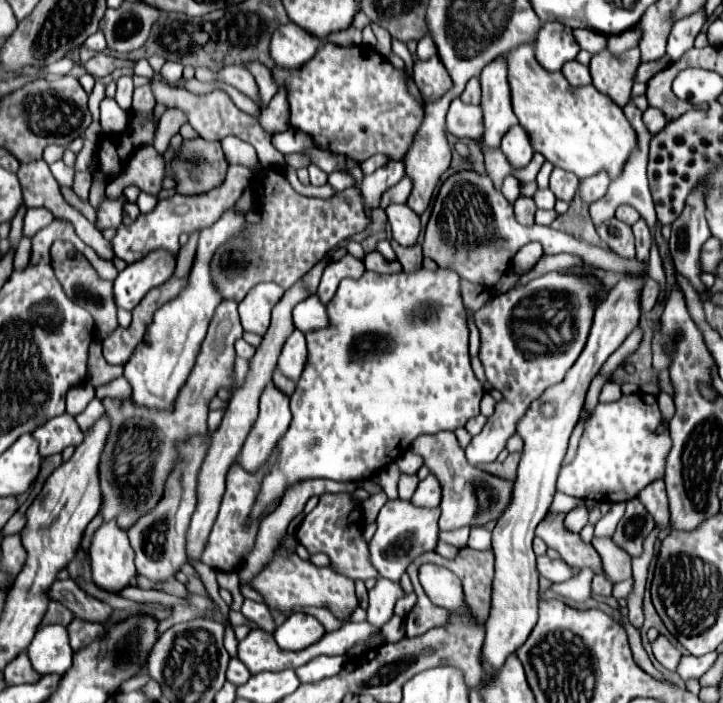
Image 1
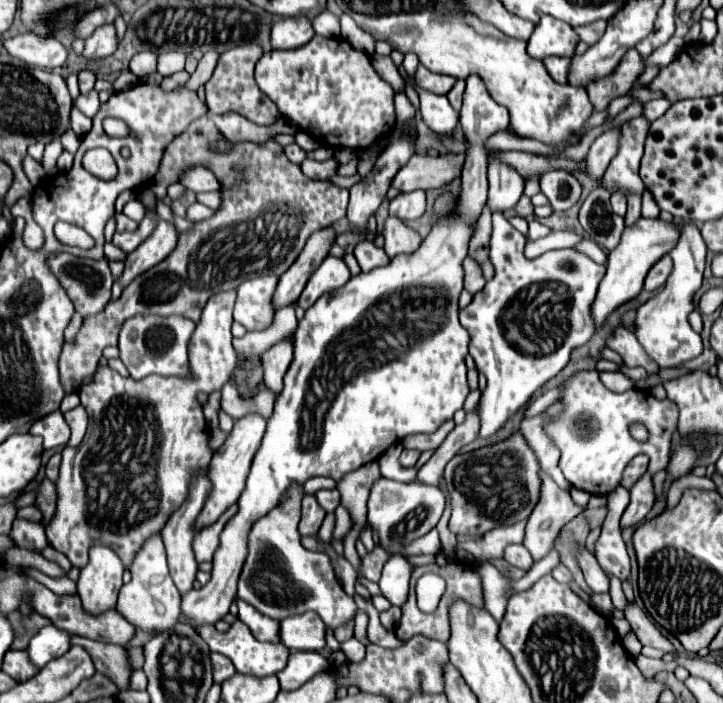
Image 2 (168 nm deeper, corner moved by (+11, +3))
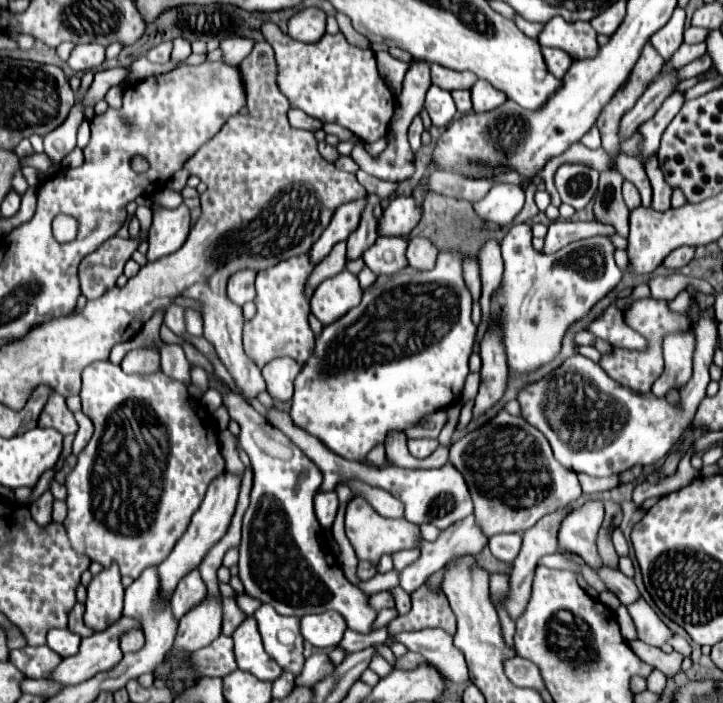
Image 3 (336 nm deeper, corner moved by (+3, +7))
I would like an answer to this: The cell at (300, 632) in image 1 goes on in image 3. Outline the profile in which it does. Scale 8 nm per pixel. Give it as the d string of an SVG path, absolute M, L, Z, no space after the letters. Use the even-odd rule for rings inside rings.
M338 612L308 614L300 618L300 632L304 640L316 648L338 646L344 630L346 630L346 622Z

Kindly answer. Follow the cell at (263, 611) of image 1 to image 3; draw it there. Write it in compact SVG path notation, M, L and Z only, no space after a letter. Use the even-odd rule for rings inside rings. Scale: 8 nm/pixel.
M262 604L254 618L260 628L266 652L288 672L300 672L304 666L302 642L300 636L300 618L280 616L272 606Z

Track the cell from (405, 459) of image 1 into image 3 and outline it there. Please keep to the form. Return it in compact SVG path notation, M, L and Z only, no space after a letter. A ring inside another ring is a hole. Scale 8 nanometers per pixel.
M422 438L422 440L408 440L408 450L414 458L426 458L430 456L438 446L438 440L428 440L428 438Z

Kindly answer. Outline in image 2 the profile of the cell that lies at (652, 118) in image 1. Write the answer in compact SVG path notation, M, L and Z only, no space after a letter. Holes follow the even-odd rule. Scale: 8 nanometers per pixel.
M652 100L652 102L646 102L646 104L644 104L644 116L646 116L648 120L656 120L656 118L660 118L670 106L672 106L672 102L668 102L668 100Z

